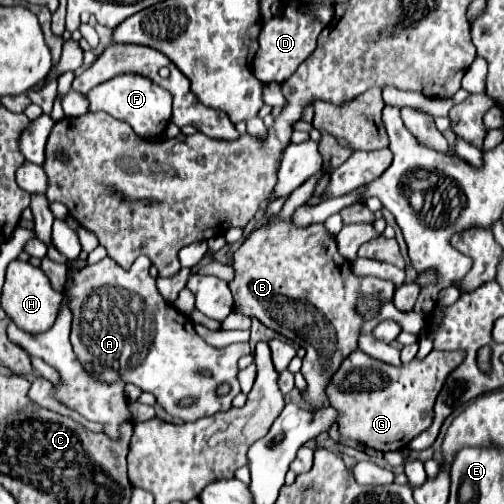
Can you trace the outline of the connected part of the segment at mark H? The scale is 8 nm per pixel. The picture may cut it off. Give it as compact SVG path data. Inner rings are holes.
M12 260L8 264L6 280L2 286L2 310L14 320L18 328L34 334L46 332L56 320L60 302L62 302L62 294L50 286L48 276L38 266L32 266L30 262L20 262L20 260Z

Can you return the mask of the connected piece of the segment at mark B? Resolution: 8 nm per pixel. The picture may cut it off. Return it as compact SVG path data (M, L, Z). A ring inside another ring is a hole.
M290 220L274 222L272 226L264 226L252 232L234 252L234 268L236 268L236 278L228 284L236 304L234 308L246 316L256 316L264 326L270 326L272 330L298 342L306 350L306 356L302 358L302 374L306 380L306 390L302 392L302 400L312 410L330 406L326 396L328 382L332 374L336 374L344 358L348 358L352 352L358 350L360 328L366 322L366 318L360 318L360 314L356 314L356 302L364 298L364 294L380 294L380 298L384 298L380 306L384 306L386 302L392 300L396 286L380 278L354 276L350 272L350 262L338 254L334 238L324 230L322 224L312 224L308 228L294 228Z

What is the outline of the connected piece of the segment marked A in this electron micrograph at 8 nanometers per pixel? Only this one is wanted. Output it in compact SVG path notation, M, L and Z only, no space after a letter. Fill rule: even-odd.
M138 256L130 270L124 270L112 258L104 258L98 264L84 266L72 274L72 282L68 286L70 292L70 308L74 314L70 342L80 364L92 374L92 378L102 382L116 382L118 378L126 384L134 384L144 392L156 396L158 404L174 418L182 418L184 422L196 422L204 416L212 416L216 412L226 412L232 406L232 398L240 392L236 374L238 374L238 358L250 354L250 344L230 344L224 348L214 348L206 344L192 326L192 318L170 308L170 304L158 294L156 280L150 276L152 262L146 256ZM220 384L228 384L230 392L218 396L216 390ZM184 400L194 400L190 406L182 406Z

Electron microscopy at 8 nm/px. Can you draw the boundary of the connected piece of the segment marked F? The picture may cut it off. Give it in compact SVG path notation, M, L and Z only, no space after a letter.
M126 74L126 76L116 76L96 88L92 88L86 94L88 100L88 110L90 112L106 112L118 120L128 122L138 136L148 136L148 138L158 138L164 134L170 114L172 114L172 96L150 82L148 78Z

